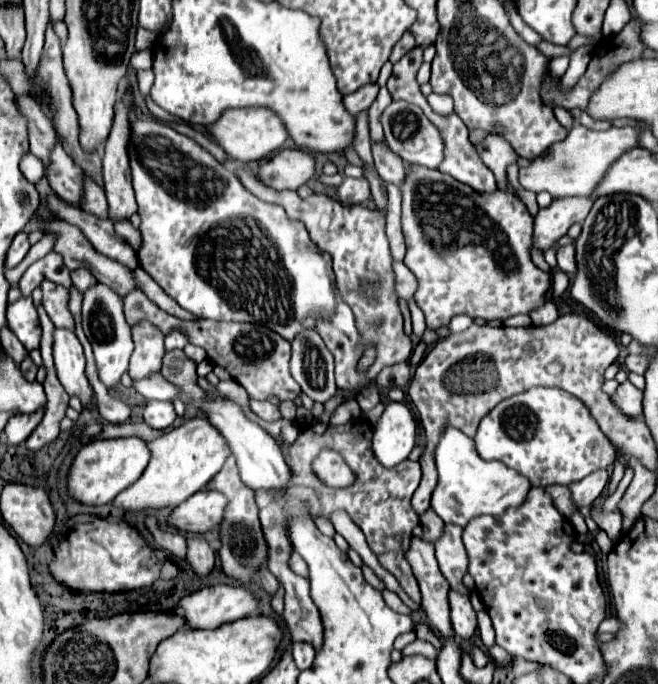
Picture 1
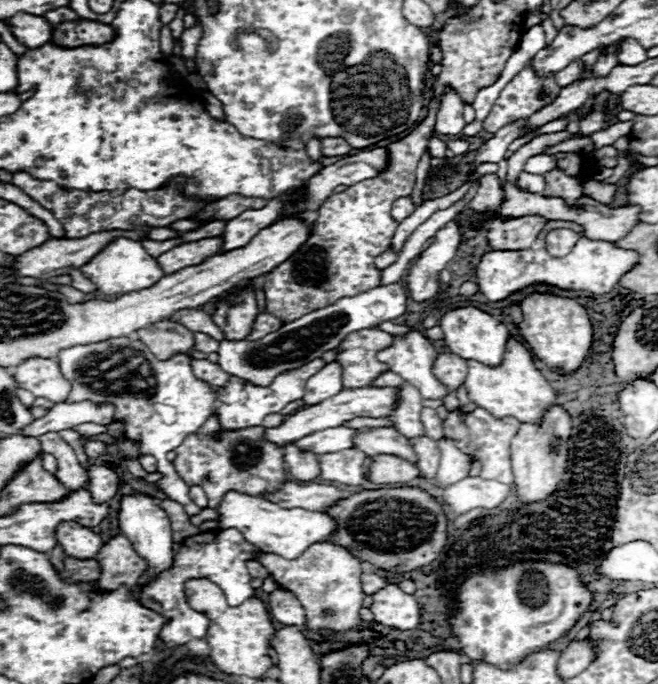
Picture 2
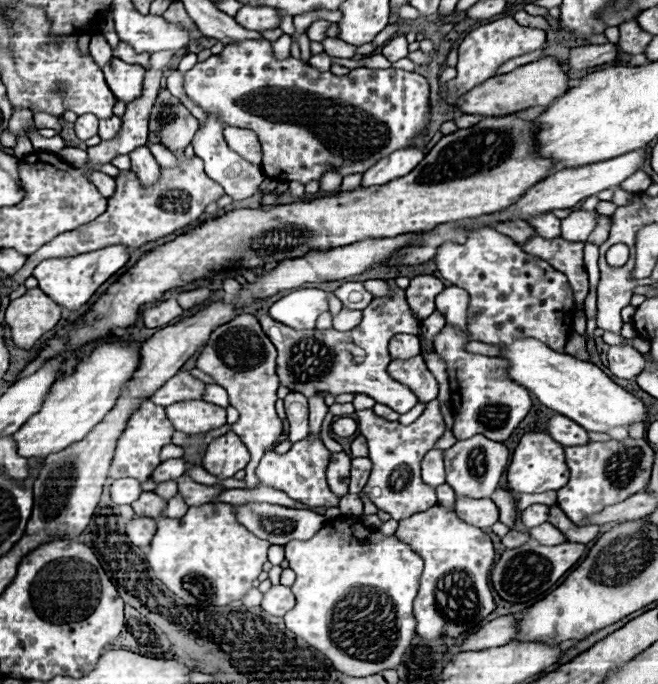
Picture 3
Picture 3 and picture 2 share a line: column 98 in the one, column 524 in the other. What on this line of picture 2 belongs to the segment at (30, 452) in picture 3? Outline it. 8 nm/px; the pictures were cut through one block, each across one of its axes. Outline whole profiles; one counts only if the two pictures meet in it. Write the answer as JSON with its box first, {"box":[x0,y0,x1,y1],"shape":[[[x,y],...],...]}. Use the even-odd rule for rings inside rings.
{"box":[464,338,556,424],"shape":[[[514,338],[506,342],[502,364],[486,366],[476,360],[466,360],[466,364],[468,364],[468,374],[464,378],[464,386],[468,390],[468,398],[476,402],[480,408],[492,412],[494,416],[516,416],[520,422],[534,424],[540,420],[542,410],[548,404],[556,402],[556,394],[542,376],[542,372],[534,366],[530,350]]]}

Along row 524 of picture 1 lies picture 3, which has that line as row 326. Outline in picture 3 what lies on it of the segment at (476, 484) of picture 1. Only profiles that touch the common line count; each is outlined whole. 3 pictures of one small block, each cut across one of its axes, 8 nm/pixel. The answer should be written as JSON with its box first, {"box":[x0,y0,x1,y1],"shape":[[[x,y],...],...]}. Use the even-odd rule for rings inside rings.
{"box":[436,286,468,332],"shape":[[[458,286],[444,288],[436,298],[436,308],[446,316],[448,324],[454,324],[466,332],[466,320],[468,320],[468,292]]]}

